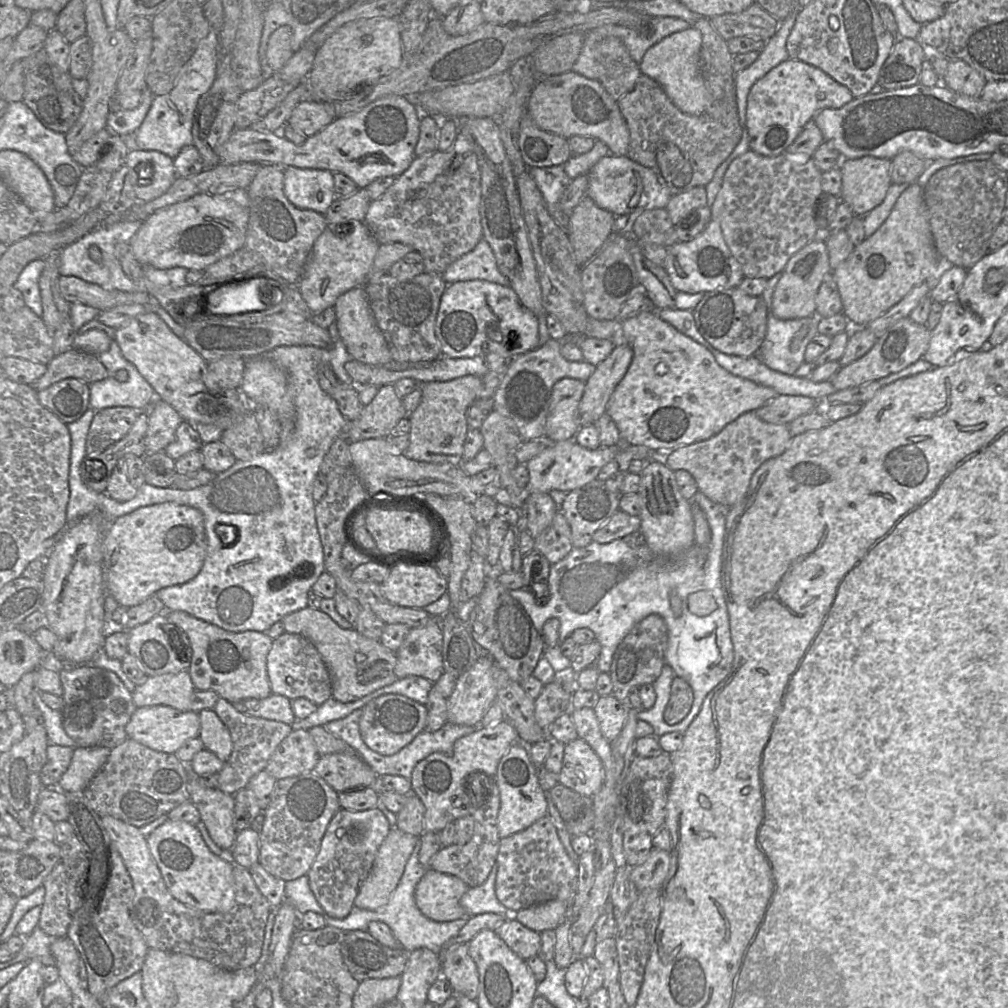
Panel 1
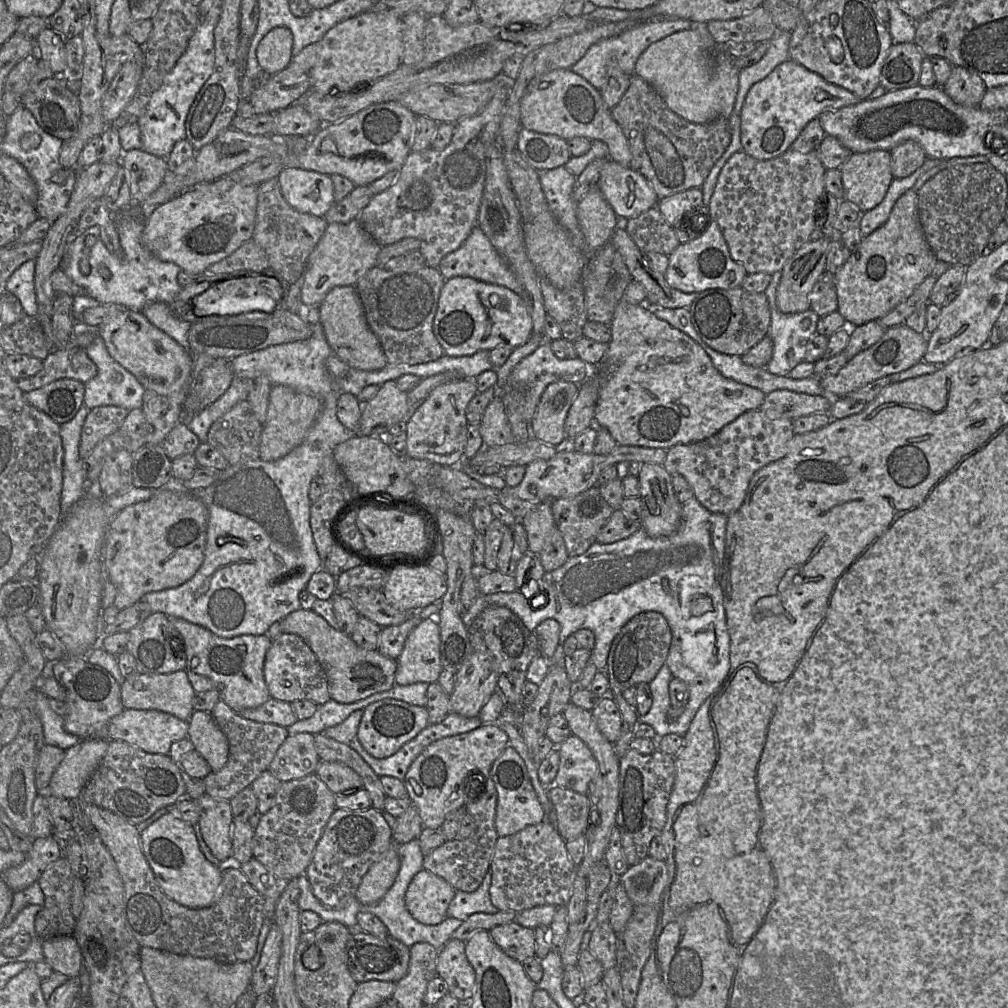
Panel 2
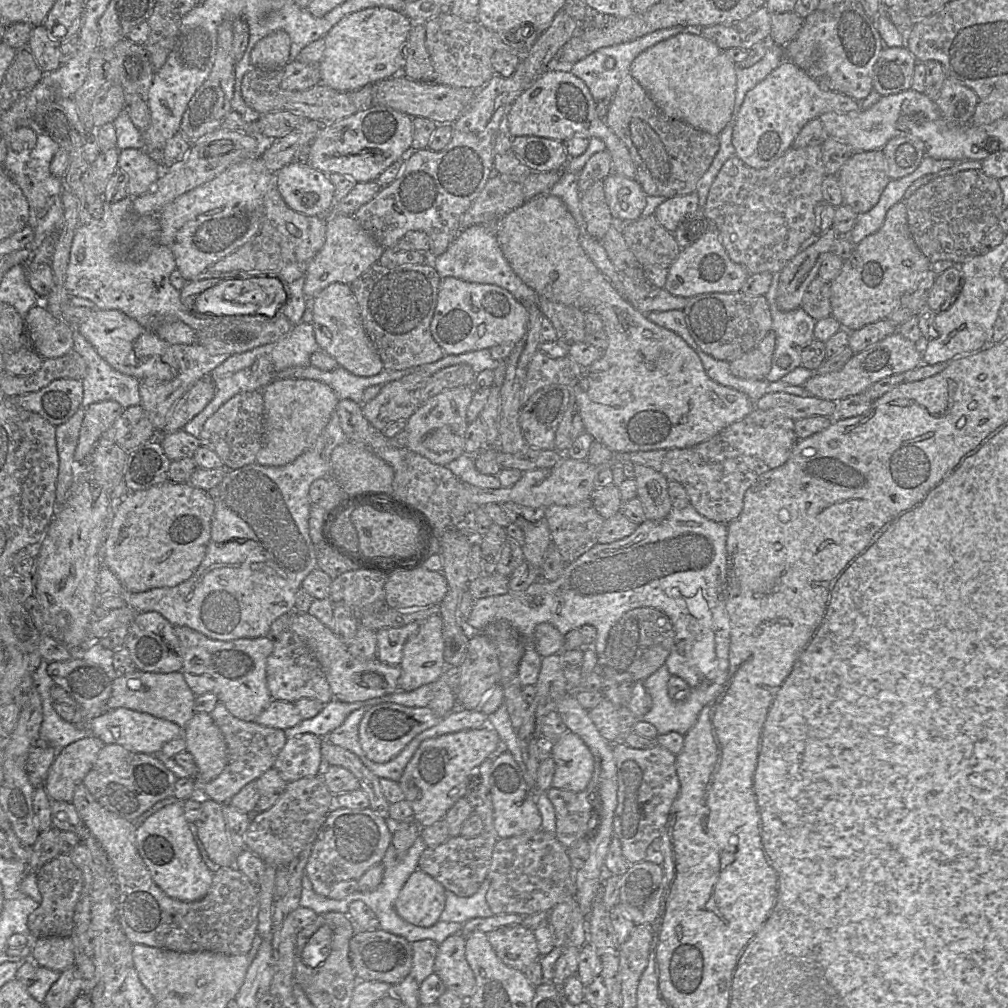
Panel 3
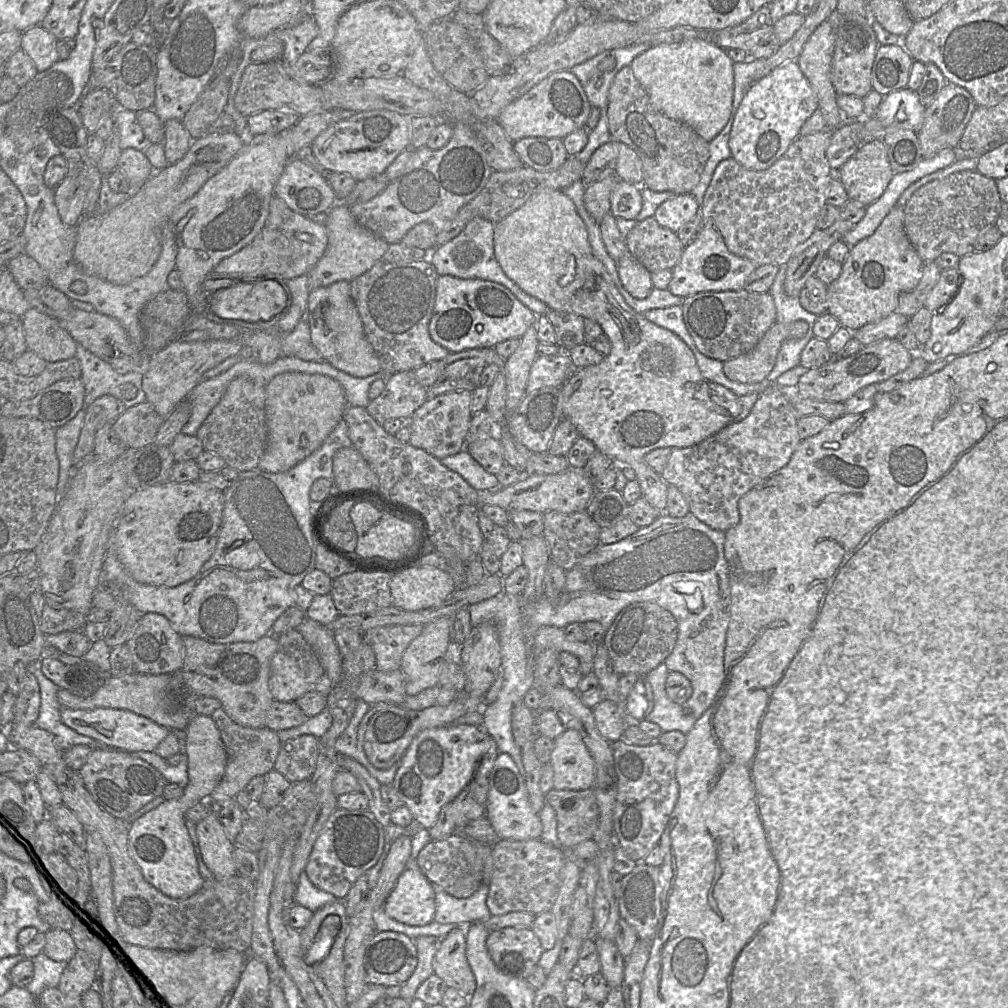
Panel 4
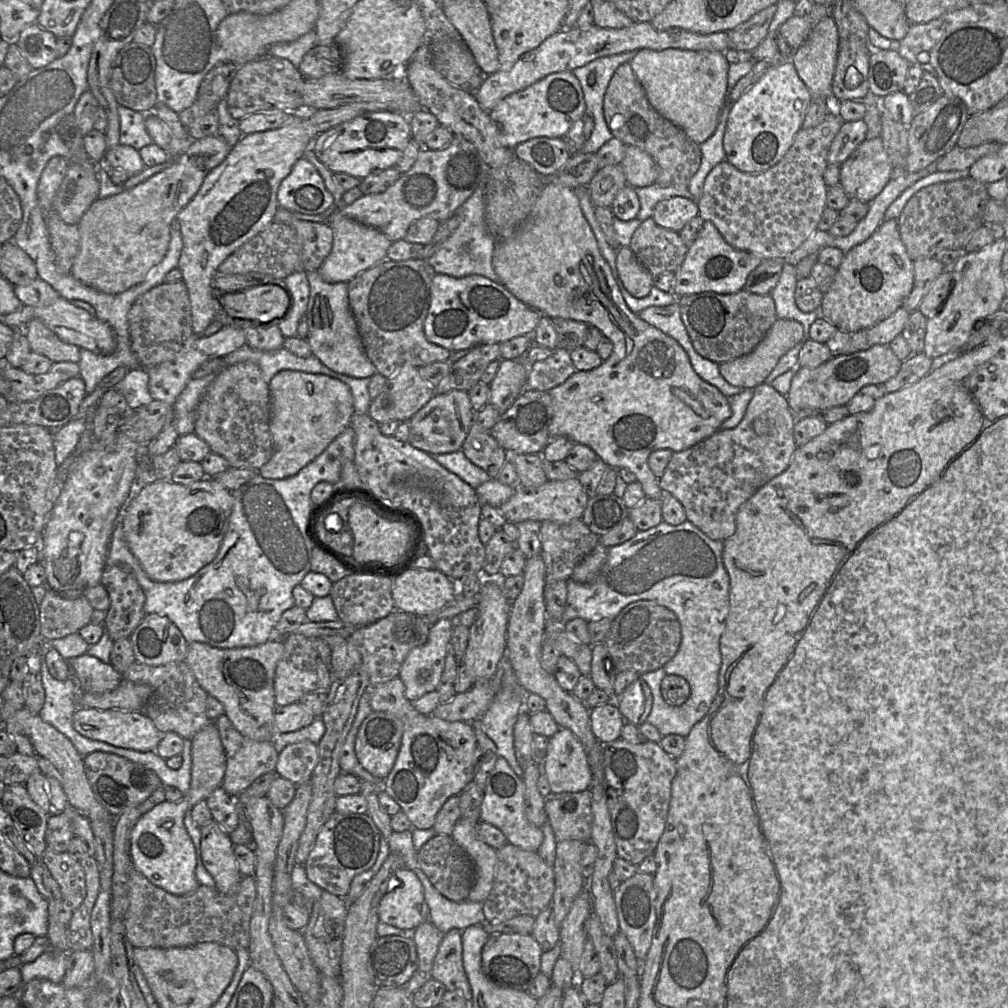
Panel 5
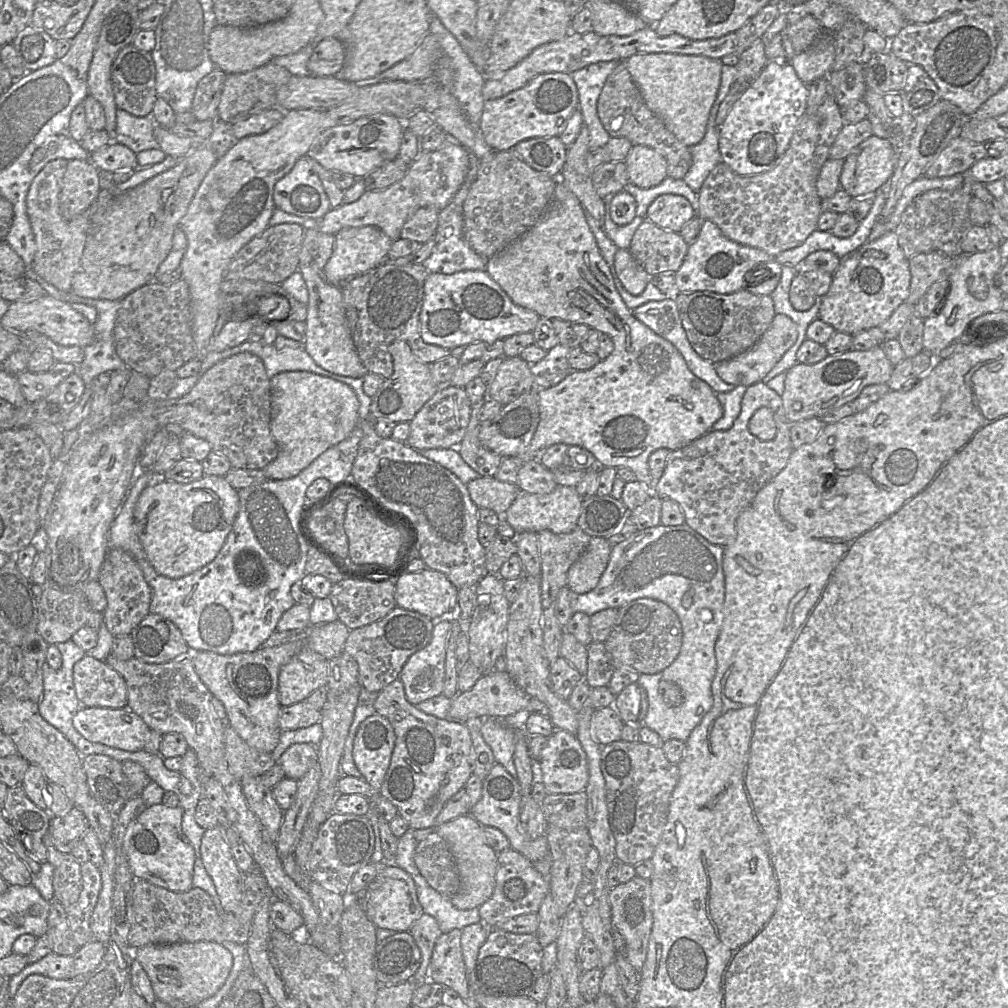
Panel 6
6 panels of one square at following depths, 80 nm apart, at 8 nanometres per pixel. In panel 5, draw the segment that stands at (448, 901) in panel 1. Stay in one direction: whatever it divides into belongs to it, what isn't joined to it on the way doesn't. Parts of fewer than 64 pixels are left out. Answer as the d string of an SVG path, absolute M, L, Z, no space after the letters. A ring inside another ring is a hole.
M398 869L388 892L378 906L379 920L405 930L414 930L429 920L429 908L424 889L417 875L407 869Z

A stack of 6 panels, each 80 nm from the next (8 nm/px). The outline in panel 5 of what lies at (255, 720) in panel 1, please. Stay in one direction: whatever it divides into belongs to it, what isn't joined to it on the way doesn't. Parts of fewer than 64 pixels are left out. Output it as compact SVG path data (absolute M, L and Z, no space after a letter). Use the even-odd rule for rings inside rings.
M226 714L215 720L226 754L226 771L221 787L230 796L237 798L259 776L276 770L279 753L272 741L255 741L243 736L232 724Z

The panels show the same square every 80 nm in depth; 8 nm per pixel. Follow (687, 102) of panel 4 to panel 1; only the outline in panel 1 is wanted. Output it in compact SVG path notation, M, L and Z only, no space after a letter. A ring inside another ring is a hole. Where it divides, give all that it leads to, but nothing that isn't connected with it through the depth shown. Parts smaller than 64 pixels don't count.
M690 26L651 46L639 64L641 73L656 81L671 101L689 115L700 115L712 104L712 95L706 87L700 69L701 47L700 31Z

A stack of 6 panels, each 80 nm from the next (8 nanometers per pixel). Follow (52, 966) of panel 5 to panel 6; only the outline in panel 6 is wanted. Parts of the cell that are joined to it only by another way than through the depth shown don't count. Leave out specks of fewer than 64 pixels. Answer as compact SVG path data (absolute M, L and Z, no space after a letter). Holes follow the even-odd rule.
M50 952L39 961L28 964L19 973L9 978L8 995L15 995L20 984L31 974L43 975L52 979L74 978L73 956L58 955Z

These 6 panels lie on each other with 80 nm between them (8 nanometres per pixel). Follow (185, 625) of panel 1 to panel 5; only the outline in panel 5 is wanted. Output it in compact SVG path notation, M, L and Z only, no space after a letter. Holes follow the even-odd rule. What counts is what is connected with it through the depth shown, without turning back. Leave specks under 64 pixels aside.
M277 635L254 647L232 649L215 648L205 643L192 642L188 644L184 661L199 685L223 704L225 714L243 736L259 742L273 742L276 706L274 677L283 652L283 637Z

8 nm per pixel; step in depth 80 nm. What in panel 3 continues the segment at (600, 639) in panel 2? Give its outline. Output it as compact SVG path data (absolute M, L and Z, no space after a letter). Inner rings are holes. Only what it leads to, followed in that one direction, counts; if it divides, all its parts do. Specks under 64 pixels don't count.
M688 505L683 509L672 509L666 518L661 521L649 521L646 520L644 523L640 524L637 529L629 536L608 543L600 544L599 542L594 545L590 550L581 555L578 559L572 563L566 564L560 577L552 582L538 579L536 582L532 583L530 587L525 592L512 592L509 591L504 595L490 596L486 598L481 598L475 601L472 608L471 614L467 620L470 633L476 633L483 630L487 625L498 620L509 621L523 636L526 640L526 650L520 661L518 668L518 678L521 686L536 685L539 673L541 670L542 657L536 651L534 647L534 632L536 627L541 623L550 623L565 636L570 630L580 629L584 625L594 626L597 630L597 638L592 646L592 649L596 654L600 656L603 654L609 631L615 625L615 623L629 610L639 608L639 607L652 607L664 612L671 620L674 631L675 639L673 648L667 657L665 664L663 664L656 672L650 675L644 682L648 687L651 697L652 697L652 707L650 711L644 715L639 721L644 721L655 726L658 734L666 734L669 732L677 732L685 736L686 733L695 724L699 713L701 710L711 701L713 701L724 687L729 670L729 650L730 650L730 622L727 612L727 553L726 553L726 541L727 541L727 526L722 523L718 523L707 519L702 516L692 505ZM671 675L678 676L682 678L690 687L690 696L688 701L683 704L677 704L671 701L668 694L668 681Z

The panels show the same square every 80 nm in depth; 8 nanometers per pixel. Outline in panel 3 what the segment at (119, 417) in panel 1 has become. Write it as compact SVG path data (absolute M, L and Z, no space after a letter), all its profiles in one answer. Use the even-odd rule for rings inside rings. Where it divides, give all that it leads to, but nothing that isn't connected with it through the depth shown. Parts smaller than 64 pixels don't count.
M101 401L91 404L86 409L78 445L75 450L75 461L79 470L81 464L90 456L97 442L124 412L124 408L115 401Z

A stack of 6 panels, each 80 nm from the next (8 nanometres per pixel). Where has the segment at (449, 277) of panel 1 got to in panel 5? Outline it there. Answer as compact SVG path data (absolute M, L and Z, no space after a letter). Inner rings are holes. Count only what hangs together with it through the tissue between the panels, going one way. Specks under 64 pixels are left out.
M480 184L473 194L457 208L454 213L459 218L459 225L441 245L441 247L427 260L436 274L445 274L454 278L469 275L481 275L494 282L499 278L492 267L492 254L496 242L489 233L485 220L485 185Z

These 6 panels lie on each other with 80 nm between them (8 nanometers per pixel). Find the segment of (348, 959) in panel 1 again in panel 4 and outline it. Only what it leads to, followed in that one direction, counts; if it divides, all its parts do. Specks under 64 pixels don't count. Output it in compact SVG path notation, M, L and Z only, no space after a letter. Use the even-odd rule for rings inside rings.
M375 932L364 958L368 984L397 990L410 978L416 966L414 939L399 932Z

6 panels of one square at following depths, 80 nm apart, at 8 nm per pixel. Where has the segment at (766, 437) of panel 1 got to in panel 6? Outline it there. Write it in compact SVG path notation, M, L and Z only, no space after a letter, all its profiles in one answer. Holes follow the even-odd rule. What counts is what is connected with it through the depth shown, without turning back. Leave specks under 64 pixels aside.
M765 383L748 386L741 400L740 413L728 430L710 430L689 444L671 451L660 479L654 483L652 493L662 499L677 502L685 515L685 523L711 544L728 546L736 538L736 520L750 505L757 493L771 481L787 464L794 447L790 438L791 423L787 420L781 396ZM760 407L770 408L774 414L777 433L773 440L762 441L751 434L748 423Z

